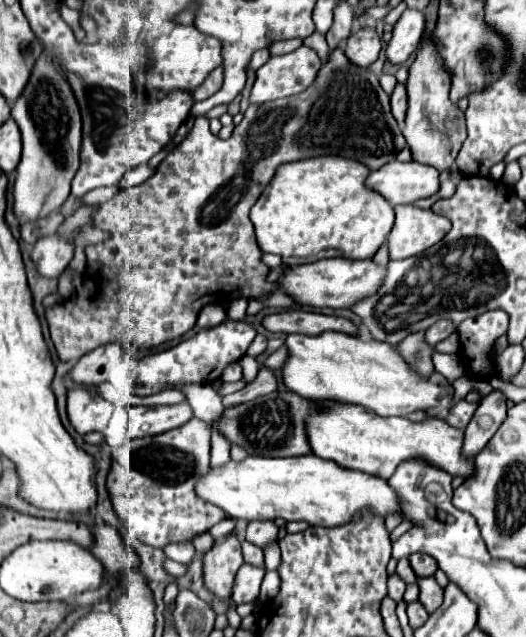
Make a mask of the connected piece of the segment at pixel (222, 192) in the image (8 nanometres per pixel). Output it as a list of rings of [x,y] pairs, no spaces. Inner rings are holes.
[[[341,47],[329,51],[327,63],[321,65],[317,79],[307,91],[295,97],[251,105],[227,141],[221,141],[209,131],[205,117],[197,117],[189,135],[169,151],[151,179],[137,187],[121,189],[111,201],[99,207],[93,223],[109,231],[111,239],[85,249],[87,267],[81,289],[69,299],[45,309],[59,361],[79,359],[107,343],[121,343],[125,351],[153,349],[193,329],[197,313],[209,303],[229,303],[237,297],[259,299],[279,289],[277,283],[265,281],[269,267],[261,263],[263,253],[249,221],[249,209],[273,179],[277,167],[321,155],[355,159],[359,153],[363,165],[379,169],[395,159],[403,147],[405,137],[391,115],[389,95],[381,89],[377,75],[371,69],[349,63]]]

